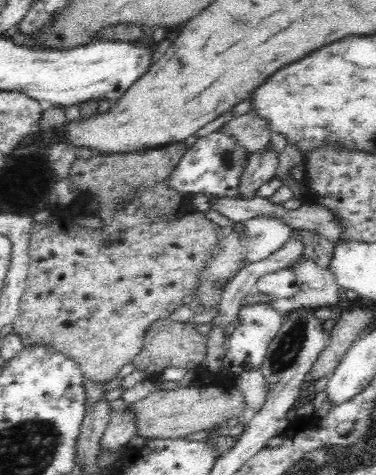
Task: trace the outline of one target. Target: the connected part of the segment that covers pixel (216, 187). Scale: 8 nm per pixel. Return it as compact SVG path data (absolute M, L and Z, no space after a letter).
M215 131L205 137L197 139L193 146L185 151L181 161L166 179L166 186L194 196L196 194L209 197L236 198L240 186L240 177L248 162L250 153L239 147L229 135Z

